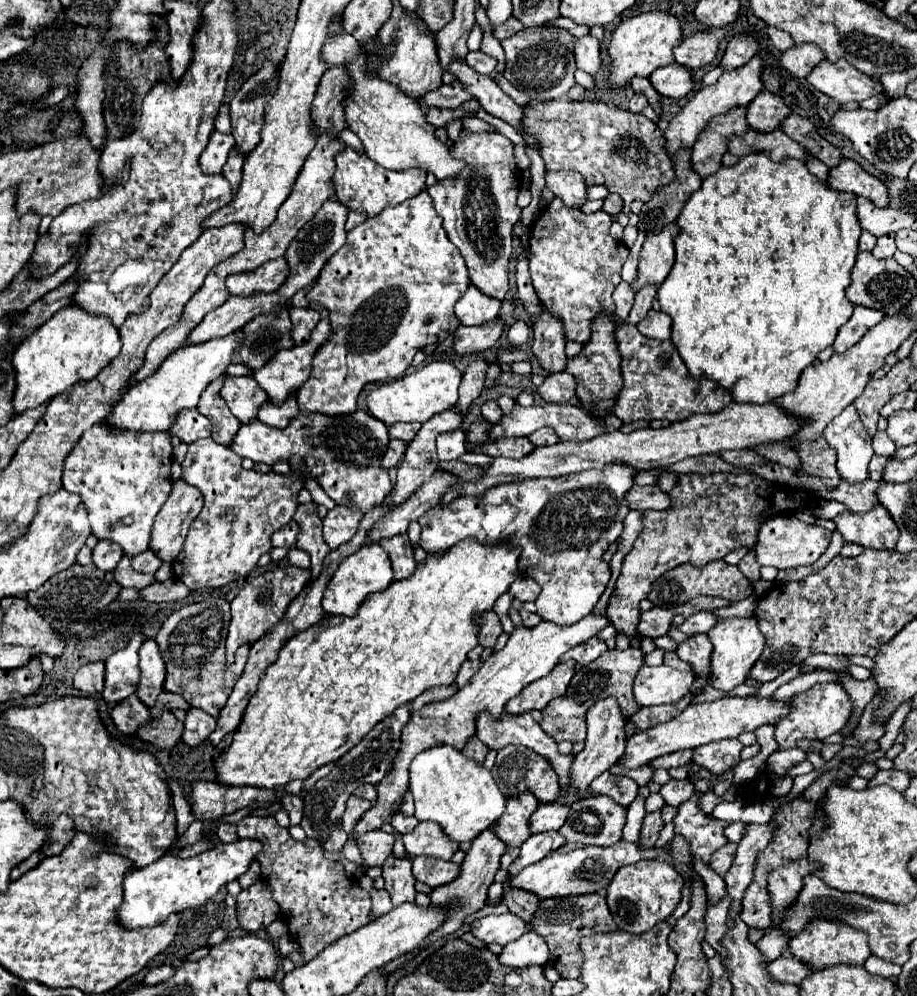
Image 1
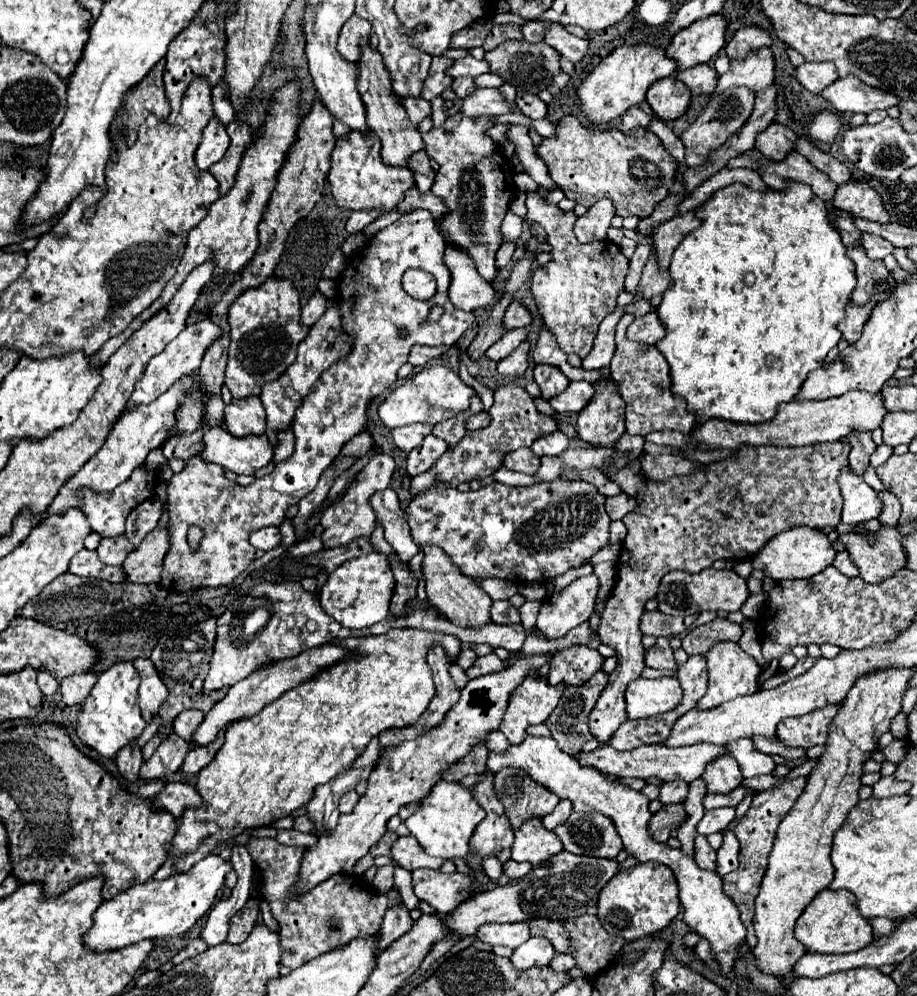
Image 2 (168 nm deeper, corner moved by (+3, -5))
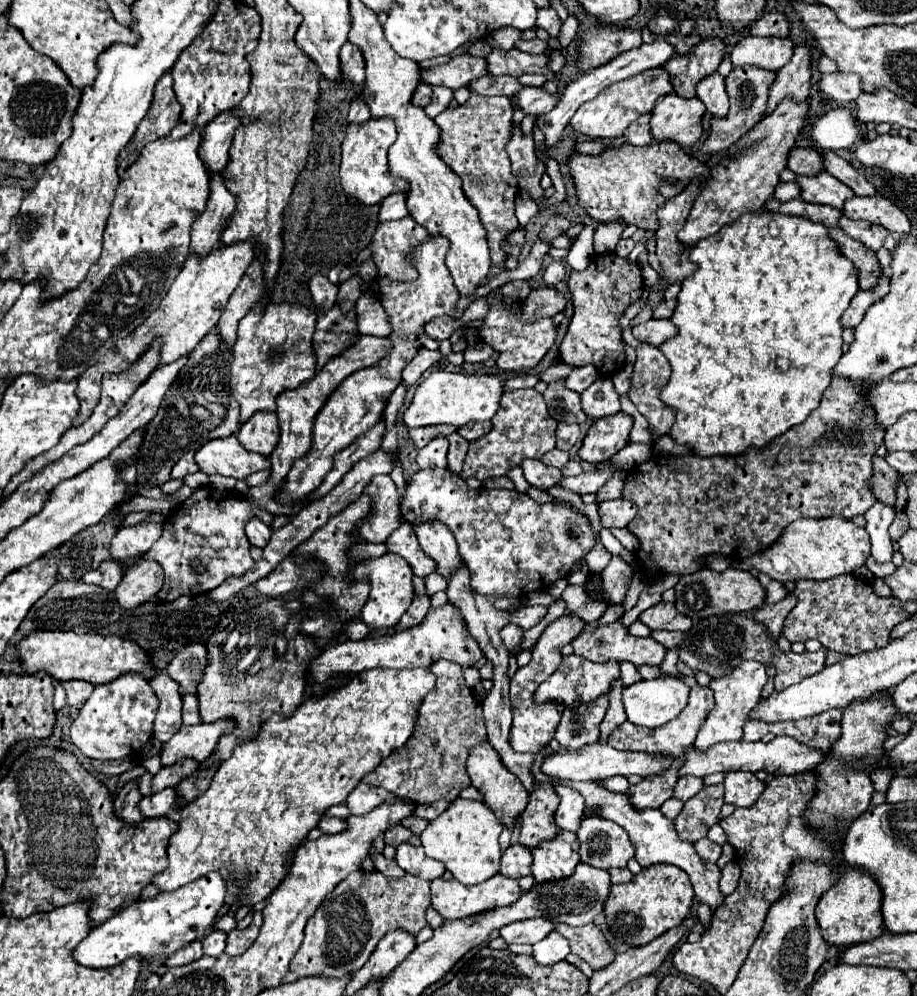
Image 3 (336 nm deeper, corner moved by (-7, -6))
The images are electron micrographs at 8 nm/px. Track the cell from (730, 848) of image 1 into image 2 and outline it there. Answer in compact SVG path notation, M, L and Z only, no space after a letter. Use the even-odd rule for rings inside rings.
M704 835L696 837L696 855L694 861L700 869L716 871L716 851L708 845L708 839Z

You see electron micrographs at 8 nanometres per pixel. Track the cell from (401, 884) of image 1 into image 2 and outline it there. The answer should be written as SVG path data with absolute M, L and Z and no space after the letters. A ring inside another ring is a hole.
M396 901L384 915L384 923L382 923L382 929L380 929L380 945L384 945L384 949L396 941L396 937L404 935L406 931L410 931L412 927L412 917L410 917L410 911L408 907L404 905L404 901Z

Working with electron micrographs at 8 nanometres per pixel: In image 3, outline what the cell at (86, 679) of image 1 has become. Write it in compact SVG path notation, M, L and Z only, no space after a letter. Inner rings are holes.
M68 680L68 682L60 682L60 686L66 690L66 698L70 706L80 706L82 702L86 702L86 698L92 694L94 686L90 686L88 682L82 680Z

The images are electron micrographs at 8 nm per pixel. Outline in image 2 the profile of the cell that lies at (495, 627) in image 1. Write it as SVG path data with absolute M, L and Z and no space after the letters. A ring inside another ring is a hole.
M426 545L424 547L424 563L422 563L422 571L426 577L426 593L432 601L432 605L436 605L436 609L440 613L444 613L456 627L472 627L472 629L480 629L484 625L490 625L490 605L492 599L488 593L484 593L470 577L462 575L460 569L456 565L450 563L450 557L434 545Z

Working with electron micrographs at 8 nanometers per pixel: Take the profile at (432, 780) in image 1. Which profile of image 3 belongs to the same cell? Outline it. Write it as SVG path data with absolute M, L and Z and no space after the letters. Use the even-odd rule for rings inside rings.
M456 798L444 814L440 814L436 820L428 824L428 828L420 834L420 840L424 852L430 858L440 860L458 882L480 884L500 872L502 852L498 838L502 830L504 826L484 802Z

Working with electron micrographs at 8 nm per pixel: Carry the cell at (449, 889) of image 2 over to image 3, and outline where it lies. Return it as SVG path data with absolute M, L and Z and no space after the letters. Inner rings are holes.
M496 874L494 878L482 882L482 884L474 884L474 886L464 886L458 880L444 880L444 878L436 878L432 880L432 908L446 920L458 920L458 918L468 918L468 916L476 916L480 912L488 912L500 906L510 906L520 898L522 890L518 886L518 880L506 878L502 874Z

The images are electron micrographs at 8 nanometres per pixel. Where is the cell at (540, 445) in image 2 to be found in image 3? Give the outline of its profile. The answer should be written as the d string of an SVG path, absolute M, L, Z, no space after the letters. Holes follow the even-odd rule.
M554 448L554 450L550 450L550 452L546 452L542 458L540 458L544 464L548 464L548 466L556 466L556 468L562 468L568 460L570 460L570 456L568 456L568 452L562 452L562 450L558 450L558 448Z

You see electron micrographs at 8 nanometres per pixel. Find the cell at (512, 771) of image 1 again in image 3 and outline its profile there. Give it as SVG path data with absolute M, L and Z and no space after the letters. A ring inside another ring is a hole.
M538 782L530 794L530 802L522 812L520 844L536 848L544 840L554 840L558 826L554 822L554 810L558 806L556 790L550 782Z

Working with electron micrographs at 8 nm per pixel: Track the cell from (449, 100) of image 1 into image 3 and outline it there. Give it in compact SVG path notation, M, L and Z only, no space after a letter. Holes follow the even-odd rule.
M534 86L522 88L522 90L516 94L518 106L520 106L526 114L534 114L534 116L540 116L540 114L550 112L550 110L558 104L558 100L560 100L558 94L550 94L550 92L546 92L544 88L534 88Z

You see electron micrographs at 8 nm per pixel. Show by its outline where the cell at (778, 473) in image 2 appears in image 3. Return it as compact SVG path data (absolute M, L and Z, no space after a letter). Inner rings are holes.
M834 376L832 384L826 388L820 406L798 426L794 426L792 430L786 432L786 438L782 442L772 442L770 448L764 450L754 450L750 448L746 454L742 456L730 456L730 458L698 458L698 456L652 456L648 462L642 462L638 466L634 466L630 470L630 474L624 480L624 490L622 490L622 498L634 502L638 506L638 514L636 518L628 524L628 530L632 534L638 536L640 540L640 548L634 556L638 556L638 562L642 564L642 568L646 566L654 566L654 570L660 572L680 572L680 574L688 574L688 572L696 572L698 568L702 568L702 556L706 554L724 554L724 556L732 556L732 558L740 558L740 556L752 556L756 552L764 552L768 546L772 546L778 536L784 532L784 528L788 524L792 524L798 518L828 518L828 516L840 516L840 518L854 518L858 514L866 514L866 510L876 502L876 496L870 490L870 478L872 478L872 456L876 454L876 450L880 448L886 430L882 426L878 426L874 422L874 412L864 404L864 396L868 392L868 386L858 386L858 382L852 382L848 378L842 376Z

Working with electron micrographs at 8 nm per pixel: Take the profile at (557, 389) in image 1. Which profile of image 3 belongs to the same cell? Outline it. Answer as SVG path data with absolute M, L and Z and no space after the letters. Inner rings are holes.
M598 378L582 392L582 408L590 418L606 418L620 412L620 394L610 378Z

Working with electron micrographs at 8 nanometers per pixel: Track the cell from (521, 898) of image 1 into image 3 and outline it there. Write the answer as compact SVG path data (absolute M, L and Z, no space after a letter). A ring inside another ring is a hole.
M558 924L556 930L570 940L572 952L582 960L586 960L592 966L592 970L602 970L614 962L616 952L608 946L598 926L588 924L588 926L572 928L566 924Z

